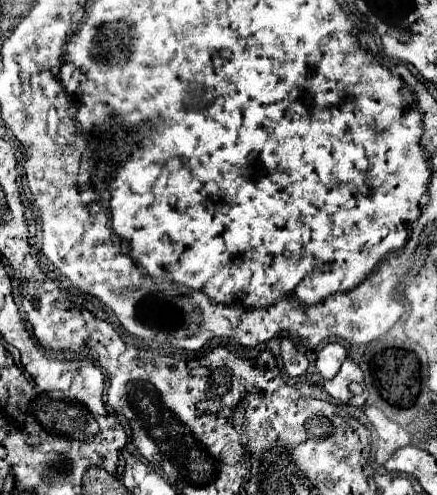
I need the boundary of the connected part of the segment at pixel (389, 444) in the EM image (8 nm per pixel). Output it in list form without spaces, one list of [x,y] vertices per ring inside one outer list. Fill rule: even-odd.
[[[365,406],[365,416],[369,418],[369,422],[373,424],[373,428],[377,430],[377,436],[379,436],[377,452],[375,452],[377,464],[383,464],[397,448],[403,448],[411,442],[409,434],[399,424],[389,420],[379,408]]]

